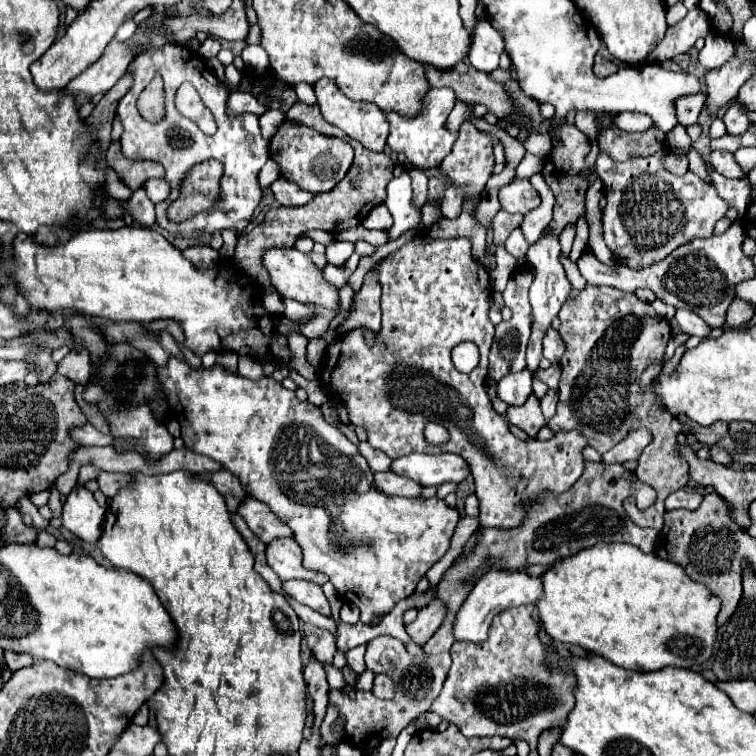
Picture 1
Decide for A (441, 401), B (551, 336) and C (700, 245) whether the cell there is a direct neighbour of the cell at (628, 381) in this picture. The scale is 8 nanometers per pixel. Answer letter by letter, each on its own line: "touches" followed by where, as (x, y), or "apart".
A: touches (575, 429)
B: touches (563, 343)
C: touches (611, 286)

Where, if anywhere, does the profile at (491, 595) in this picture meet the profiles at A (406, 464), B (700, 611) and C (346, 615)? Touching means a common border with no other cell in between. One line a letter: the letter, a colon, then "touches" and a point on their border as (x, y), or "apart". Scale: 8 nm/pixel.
A: apart
B: touches (542, 590)
C: apart

